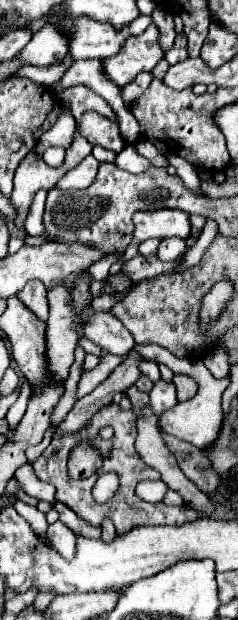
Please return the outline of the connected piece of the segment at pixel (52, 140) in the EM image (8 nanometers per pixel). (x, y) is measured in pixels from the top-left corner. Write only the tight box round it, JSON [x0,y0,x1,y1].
[35,104,75,156]

